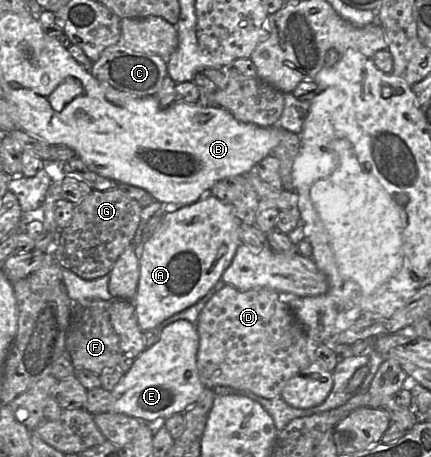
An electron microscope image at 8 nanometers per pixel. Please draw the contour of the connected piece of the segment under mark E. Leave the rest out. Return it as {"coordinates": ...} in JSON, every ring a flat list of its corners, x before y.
{"coordinates":[[179,320,167,325,162,329,159,340,135,358,132,367,111,391,112,402,110,412,107,413,120,413,148,423,162,422,174,414,183,414,200,399,206,389,201,383,197,368,198,349,199,334,195,324]]}

